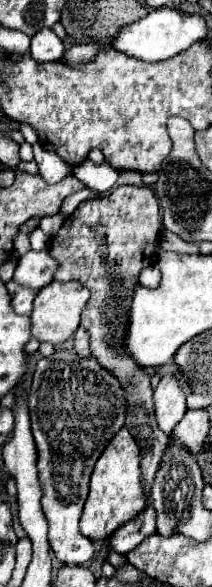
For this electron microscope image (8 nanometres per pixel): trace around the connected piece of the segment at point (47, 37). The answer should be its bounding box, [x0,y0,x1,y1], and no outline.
[31,28,65,62]

